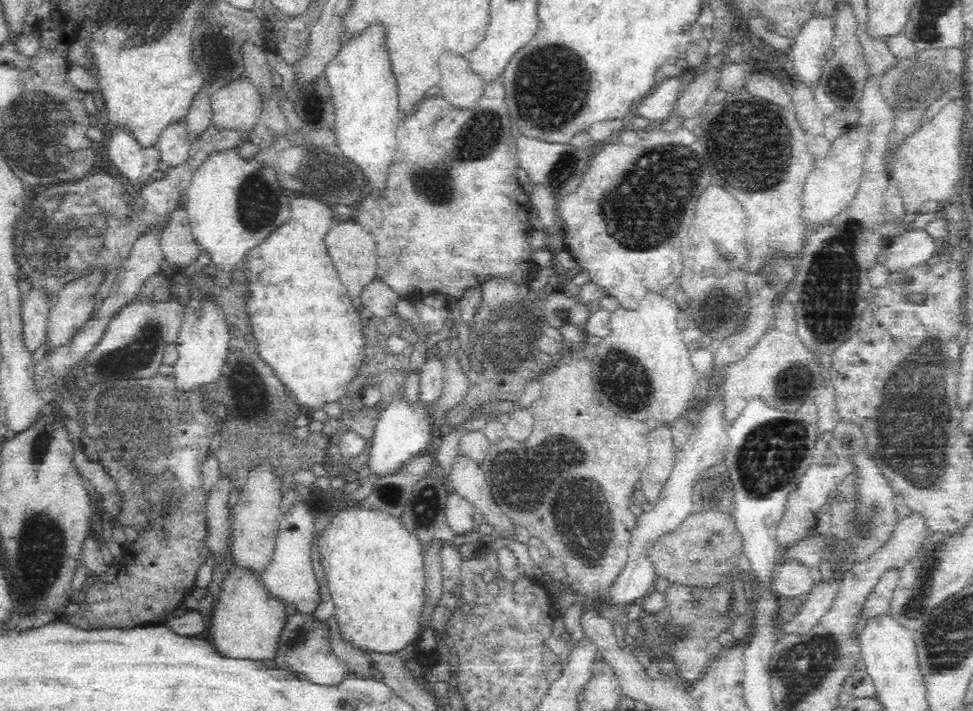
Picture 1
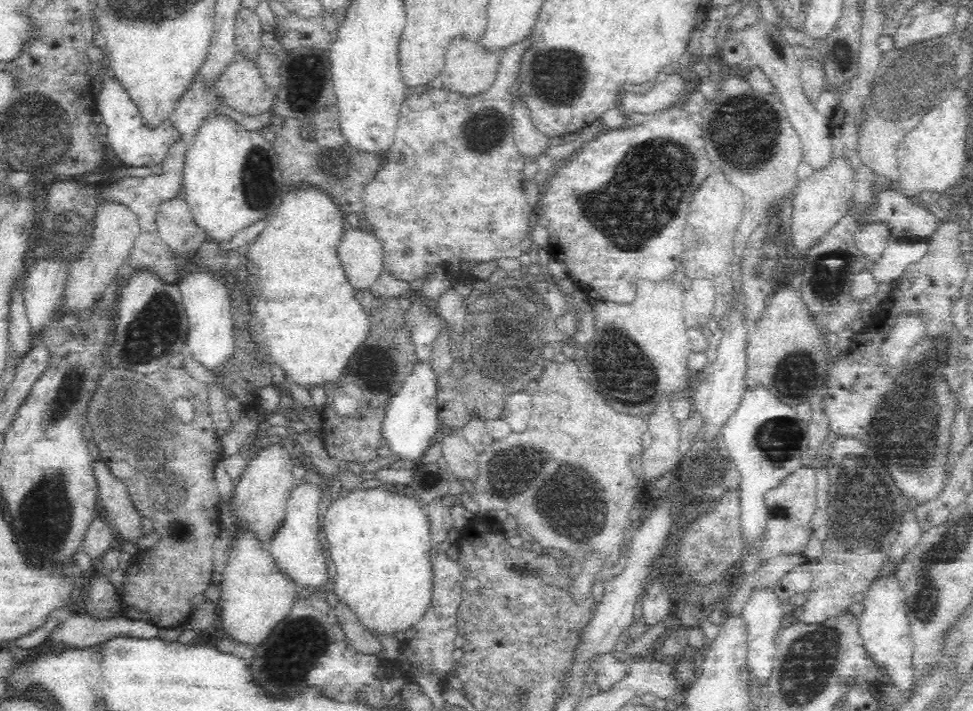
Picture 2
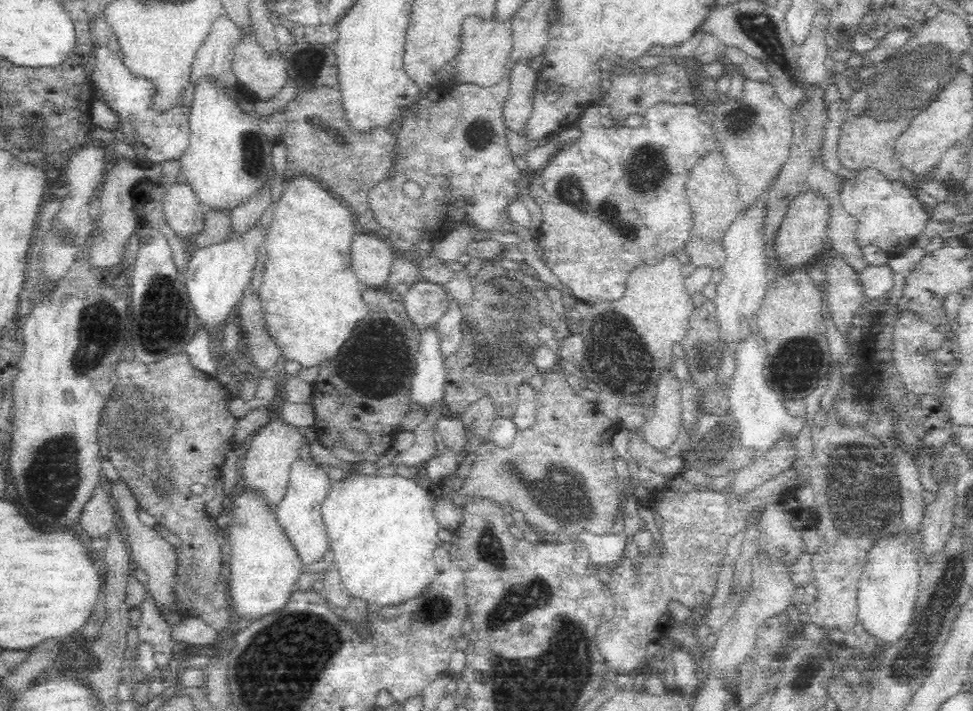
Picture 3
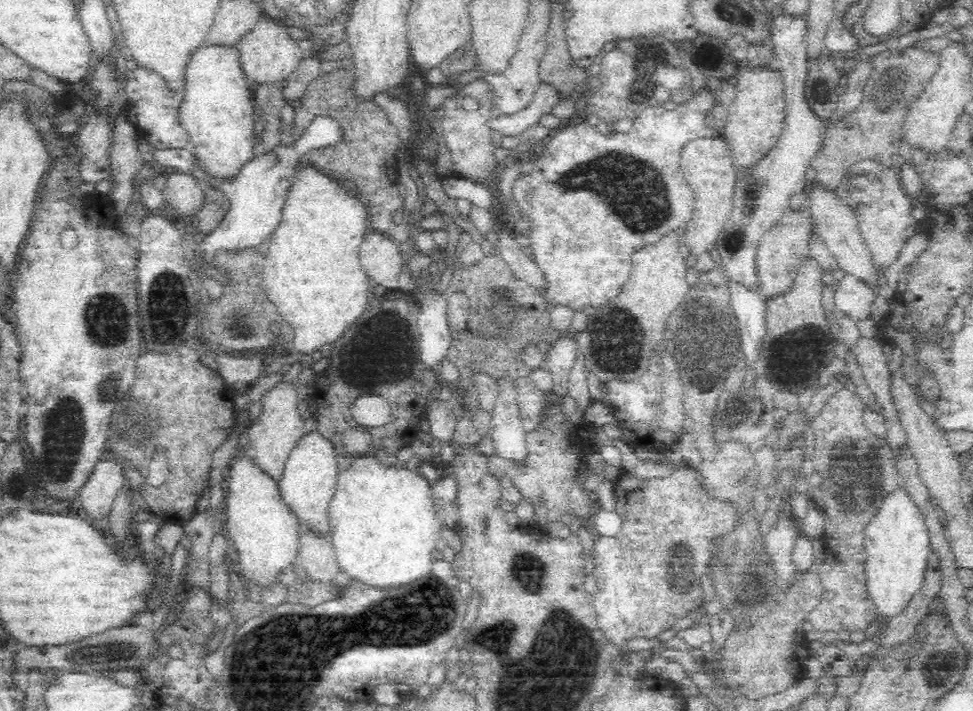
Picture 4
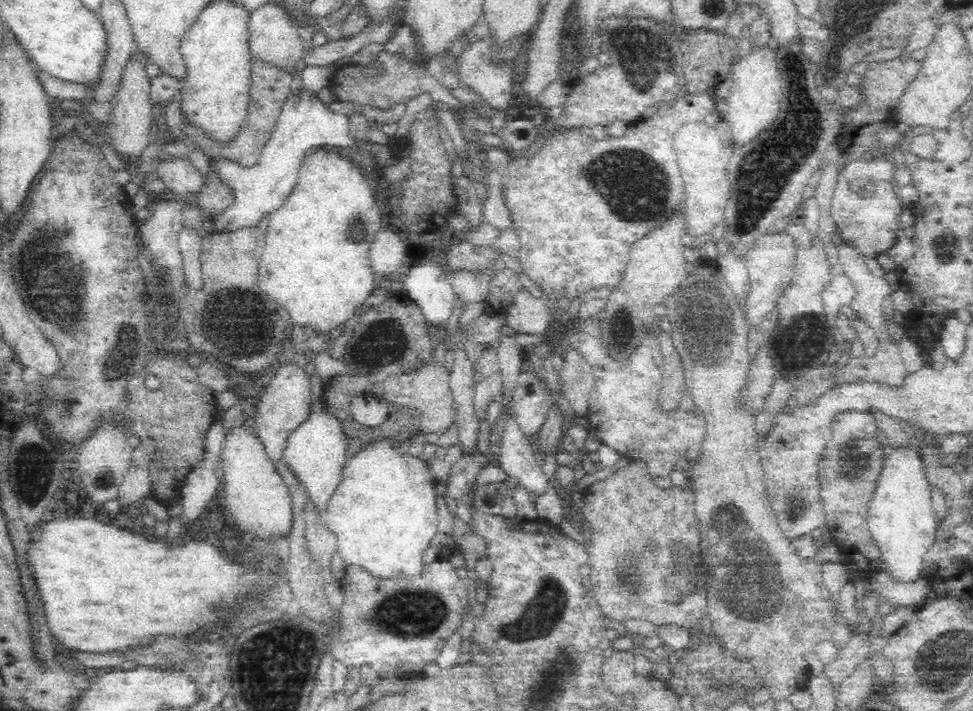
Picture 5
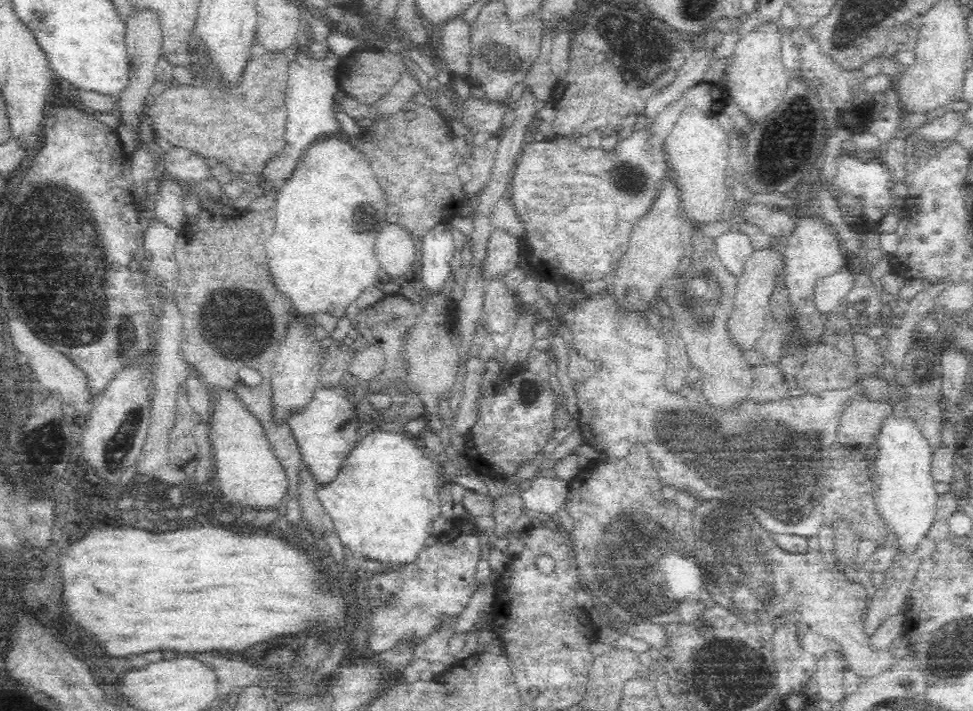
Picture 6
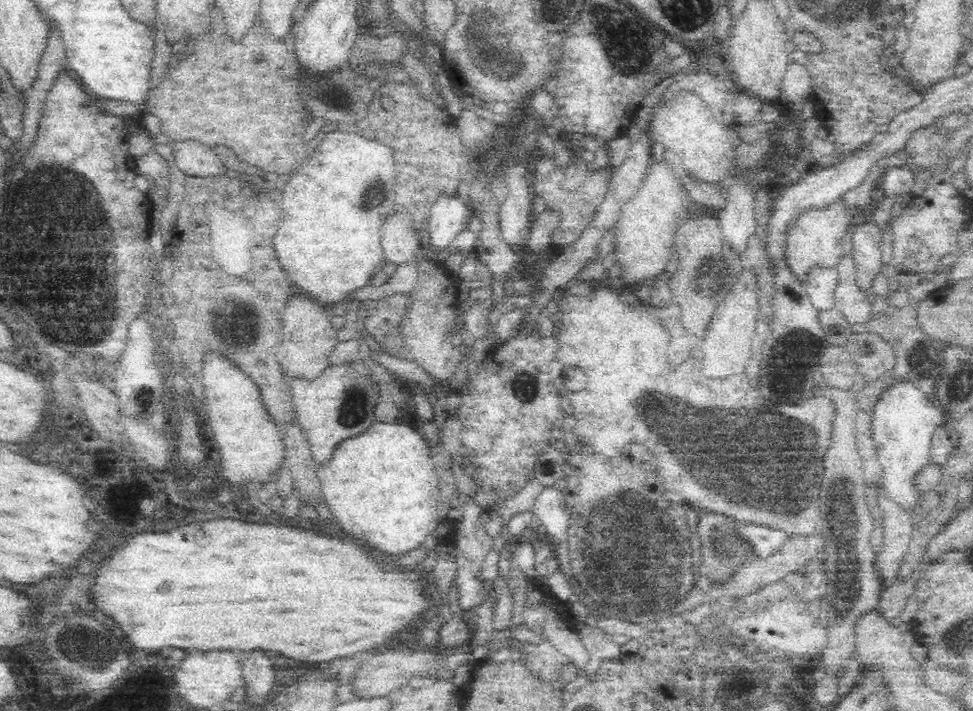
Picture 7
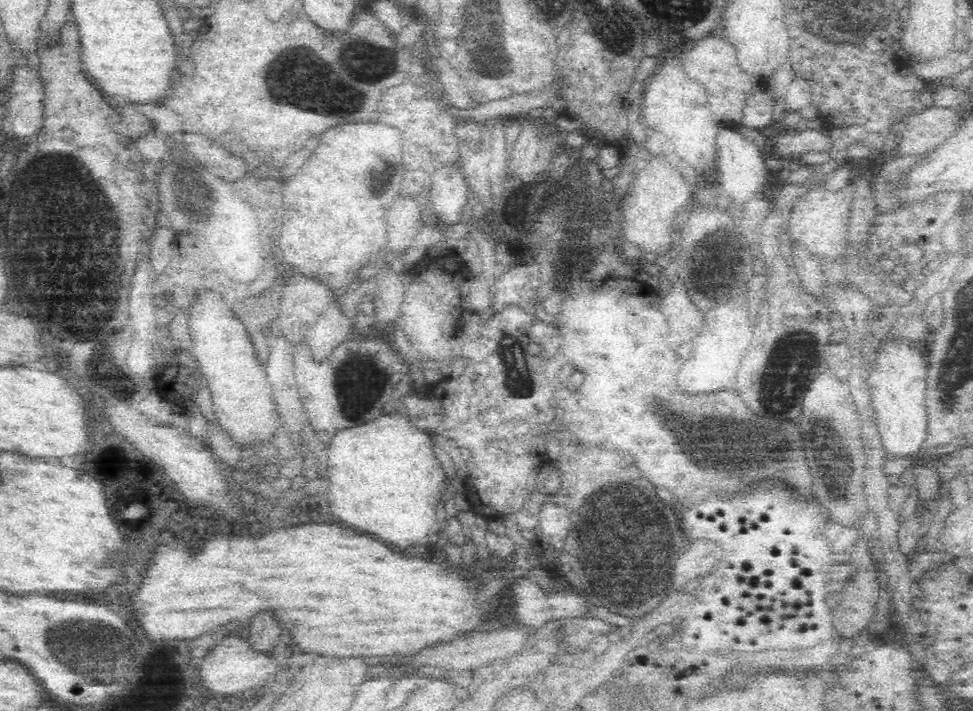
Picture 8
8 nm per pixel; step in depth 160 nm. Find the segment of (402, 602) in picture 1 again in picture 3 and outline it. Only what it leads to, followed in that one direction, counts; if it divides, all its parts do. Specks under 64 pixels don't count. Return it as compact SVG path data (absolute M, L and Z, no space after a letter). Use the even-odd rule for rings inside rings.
M351 470L345 474L344 478L333 481L328 495L323 500L321 516L322 519L324 519L325 526L327 527L327 534L330 538L329 547L332 548L332 554L334 554L334 564L339 569L342 583L345 584L345 588L351 596L362 598L362 600L367 602L376 601L376 603L383 605L398 600L404 600L404 598L408 598L408 596L414 596L434 580L434 576L437 574L437 565L433 560L433 550L439 546L438 528L440 518L436 516L434 512L433 499L432 492L421 483L420 477L416 475L406 478L406 476L400 476L400 474L396 473L389 475L385 473L376 474L376 472L374 474L364 474L364 472L354 472Z

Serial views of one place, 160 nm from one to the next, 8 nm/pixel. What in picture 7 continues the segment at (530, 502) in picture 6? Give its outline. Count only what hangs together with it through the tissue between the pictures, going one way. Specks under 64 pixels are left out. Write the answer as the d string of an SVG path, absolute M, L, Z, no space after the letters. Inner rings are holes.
M559 485L546 486L543 494L536 498L533 505L536 528L555 541L558 548L567 538L568 515Z

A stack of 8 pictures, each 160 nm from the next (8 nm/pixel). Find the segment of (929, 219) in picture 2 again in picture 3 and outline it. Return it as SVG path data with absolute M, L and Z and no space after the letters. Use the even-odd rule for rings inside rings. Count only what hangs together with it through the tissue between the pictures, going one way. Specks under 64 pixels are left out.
M866 165L866 168L854 170L854 174L848 178L840 178L839 182L839 195L844 208L858 219L856 241L862 248L876 246L889 256L900 255L909 251L916 238L926 229L929 211L901 179L888 179L882 172Z

